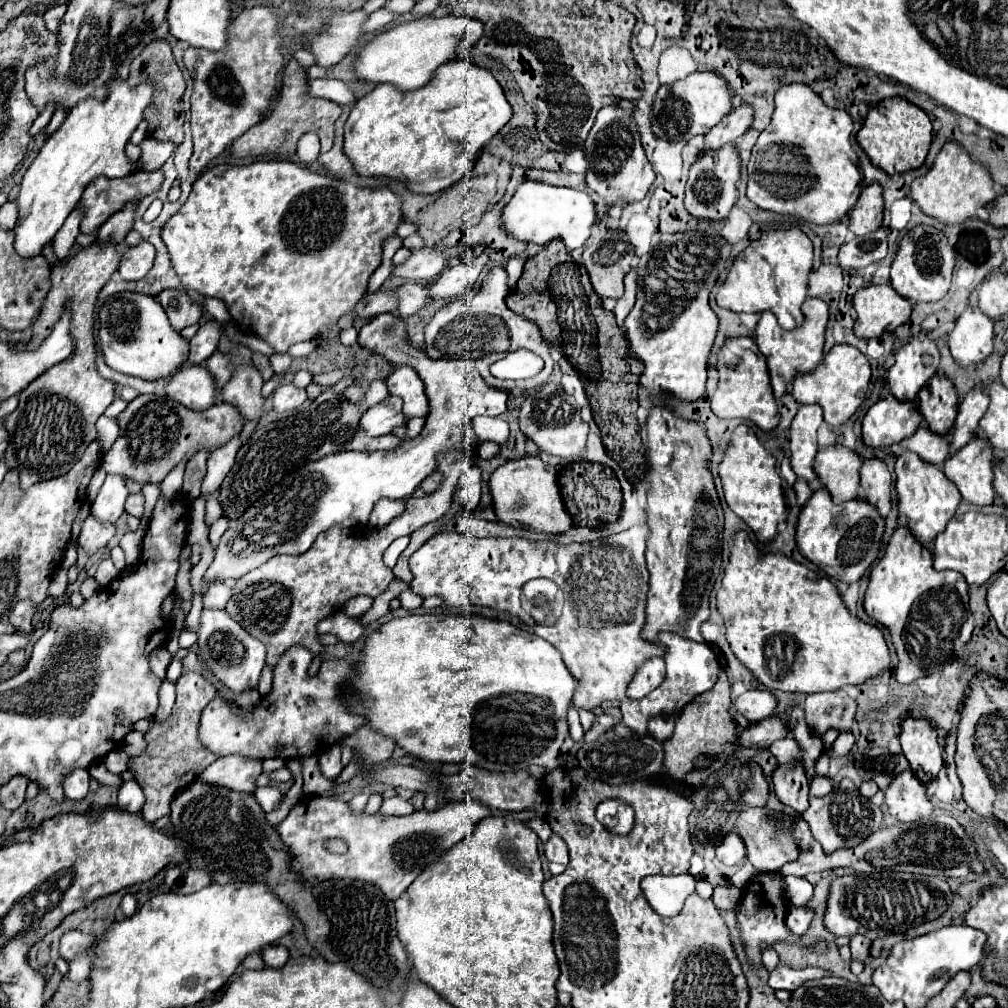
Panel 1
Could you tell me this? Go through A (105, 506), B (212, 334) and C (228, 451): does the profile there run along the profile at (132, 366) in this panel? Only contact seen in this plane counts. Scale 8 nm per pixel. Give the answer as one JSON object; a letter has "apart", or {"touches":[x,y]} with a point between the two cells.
{"A":"apart","B":{"touches":[188,351]},"C":"apart"}

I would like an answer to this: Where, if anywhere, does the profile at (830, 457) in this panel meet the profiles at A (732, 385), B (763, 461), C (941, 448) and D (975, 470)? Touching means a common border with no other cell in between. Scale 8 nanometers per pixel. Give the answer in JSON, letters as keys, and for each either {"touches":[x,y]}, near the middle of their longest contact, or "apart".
{"A":"apart","B":"apart","C":"apart","D":"apart"}

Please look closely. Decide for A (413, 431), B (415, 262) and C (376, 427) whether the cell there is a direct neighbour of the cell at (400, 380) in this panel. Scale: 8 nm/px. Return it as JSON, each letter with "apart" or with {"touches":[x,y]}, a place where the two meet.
{"A":{"touches":[417,416]},"B":"apart","C":{"touches":[402,403]}}

